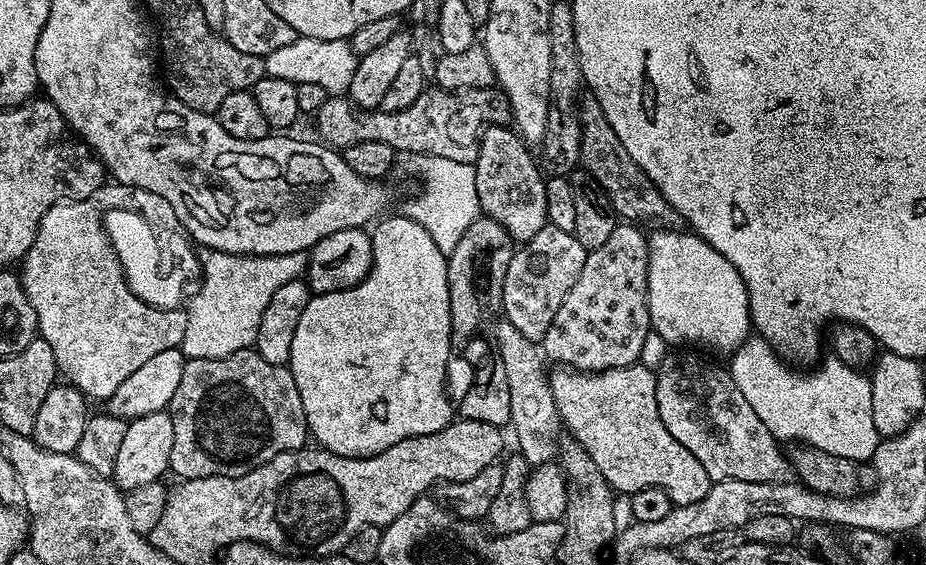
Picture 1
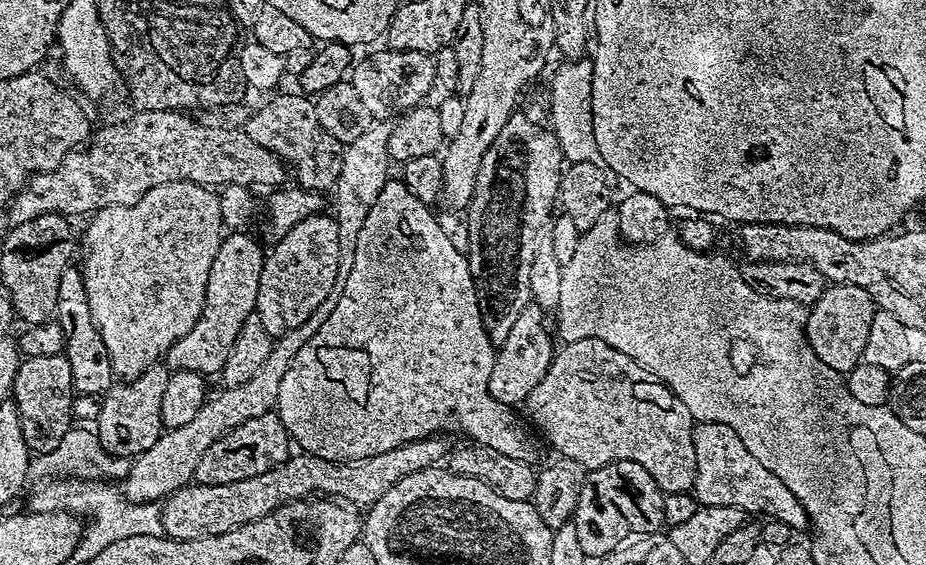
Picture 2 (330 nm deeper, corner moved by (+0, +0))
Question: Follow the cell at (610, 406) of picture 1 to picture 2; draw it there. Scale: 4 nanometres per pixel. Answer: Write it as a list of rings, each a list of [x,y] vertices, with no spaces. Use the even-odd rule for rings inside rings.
[[[582,338],[578,342],[564,344],[561,349],[561,352],[559,349],[553,355],[542,382],[538,382],[538,386],[534,386],[534,390],[530,390],[526,401],[526,409],[528,408],[529,416],[527,416],[527,419],[529,421],[532,419],[534,423],[540,424],[545,438],[557,448],[558,451],[556,452],[561,457],[573,459],[574,462],[580,463],[585,470],[614,464],[617,460],[638,462],[638,466],[642,466],[642,470],[646,470],[646,474],[650,474],[650,478],[654,478],[654,482],[658,482],[658,486],[665,494],[669,492],[692,492],[696,483],[696,455],[694,454],[694,438],[692,437],[694,421],[690,410],[686,410],[682,398],[678,398],[664,385],[664,381],[657,378],[650,370],[642,367],[633,356],[627,356],[618,350],[614,350],[614,346],[602,342],[599,338]]]

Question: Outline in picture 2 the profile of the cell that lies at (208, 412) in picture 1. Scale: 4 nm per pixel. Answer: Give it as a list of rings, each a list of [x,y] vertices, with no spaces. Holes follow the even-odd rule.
[[[275,411],[266,412],[216,437],[202,454],[202,458],[198,458],[196,462],[195,483],[235,486],[240,480],[249,480],[258,474],[269,472],[289,459],[288,444],[290,445],[290,437],[279,415]]]

